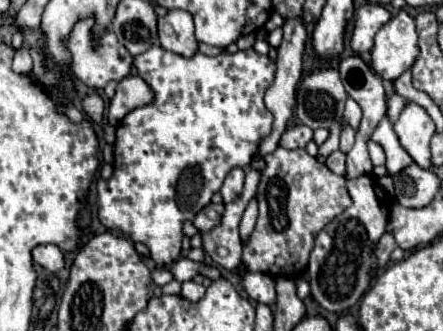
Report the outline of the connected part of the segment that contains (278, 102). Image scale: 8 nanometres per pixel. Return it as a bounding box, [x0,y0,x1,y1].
[259,18,307,154]

